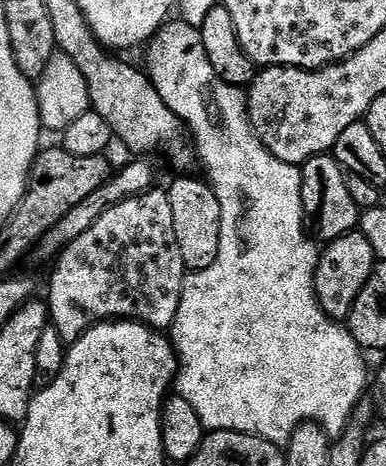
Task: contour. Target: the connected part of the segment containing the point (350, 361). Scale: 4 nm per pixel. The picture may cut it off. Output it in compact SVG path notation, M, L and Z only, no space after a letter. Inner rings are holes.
M171 19L164 24L163 28L151 38L147 49L147 65L145 72L157 87L157 95L165 99L169 111L173 111L183 121L184 126L195 136L193 148L197 154L198 164L203 164L206 180L217 195L217 203L221 203L221 243L217 247L217 259L207 269L191 271L184 276L183 290L181 291L181 303L177 307L175 322L171 324L169 336L171 344L175 347L175 355L179 358L179 371L175 374L174 388L178 396L184 397L197 411L197 419L201 419L204 430L214 431L237 431L248 433L254 437L260 437L271 441L274 445L285 447L291 441L293 431L298 425L314 423L323 428L328 438L340 437L347 430L351 415L355 406L364 400L363 388L368 388L367 361L364 350L359 348L353 339L351 330L346 324L333 320L321 307L321 303L315 297L315 268L319 262L320 250L316 242L312 241L303 228L303 204L301 203L301 183L303 171L300 166L290 165L281 159L274 157L267 148L257 139L257 135L251 126L251 120L247 118L247 94L238 85L225 83L213 71L213 63L209 63L209 55L205 55L205 43L201 39L201 31L194 29L182 19Z

